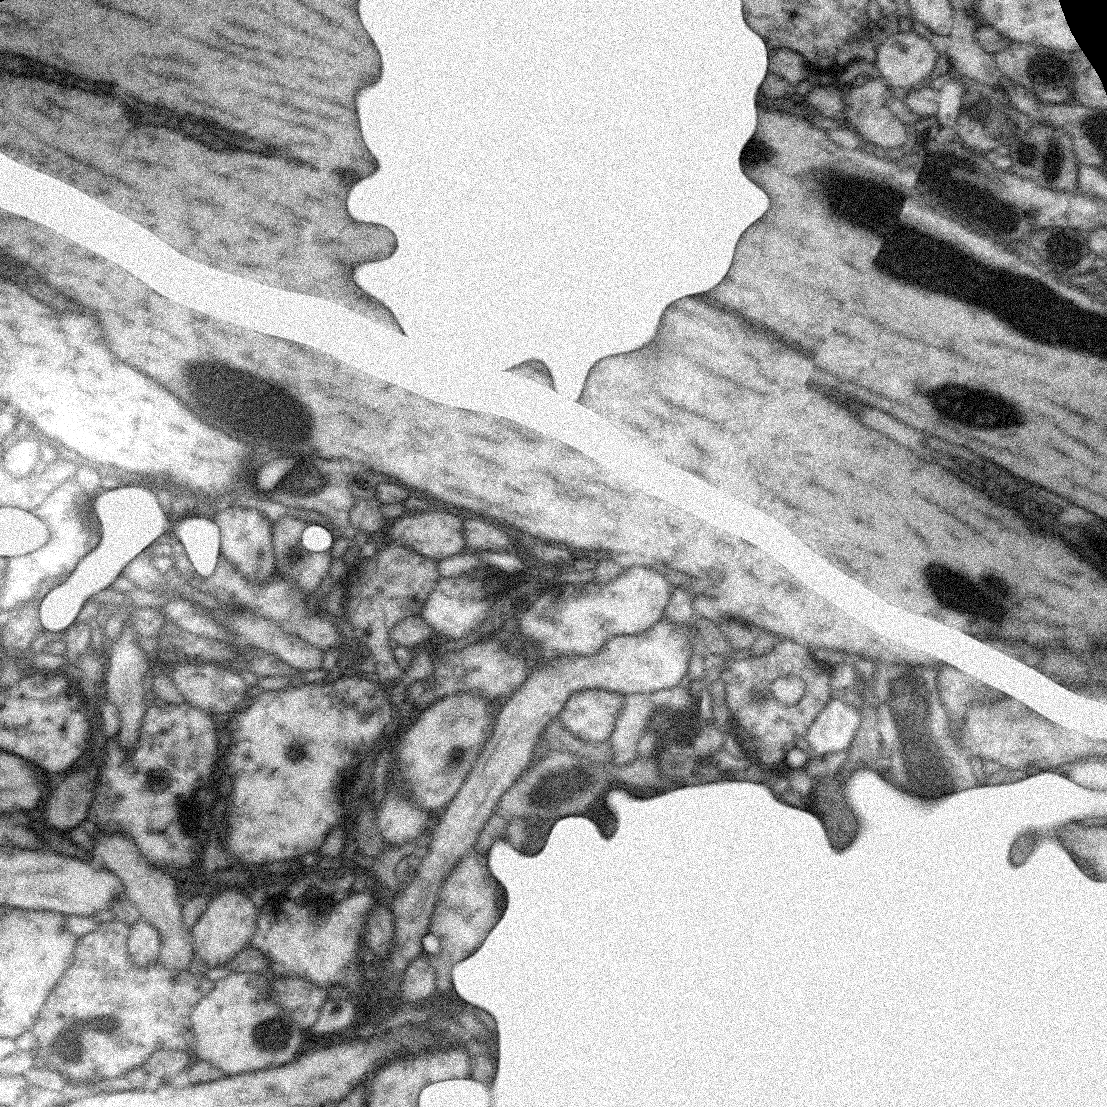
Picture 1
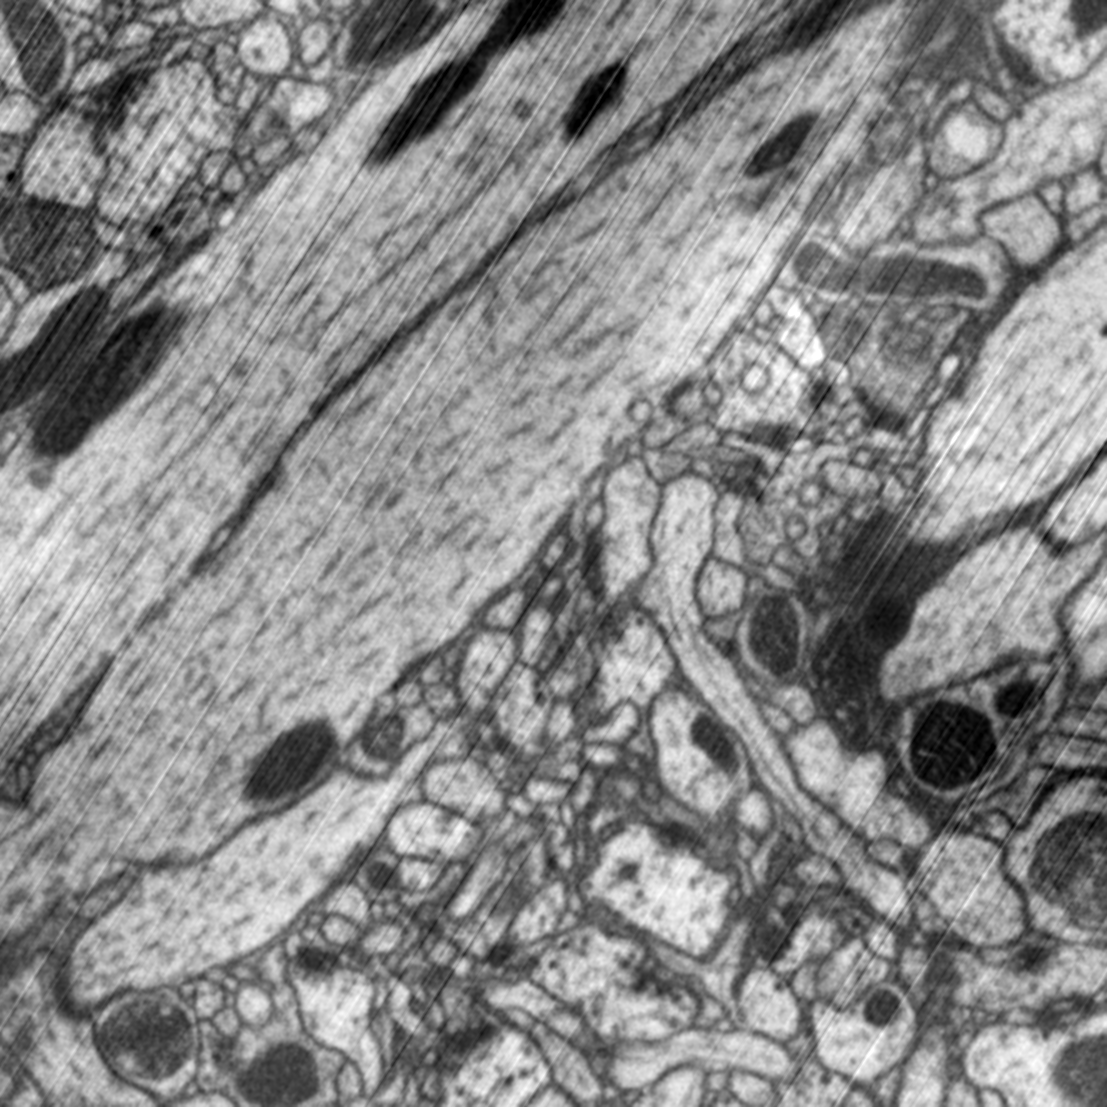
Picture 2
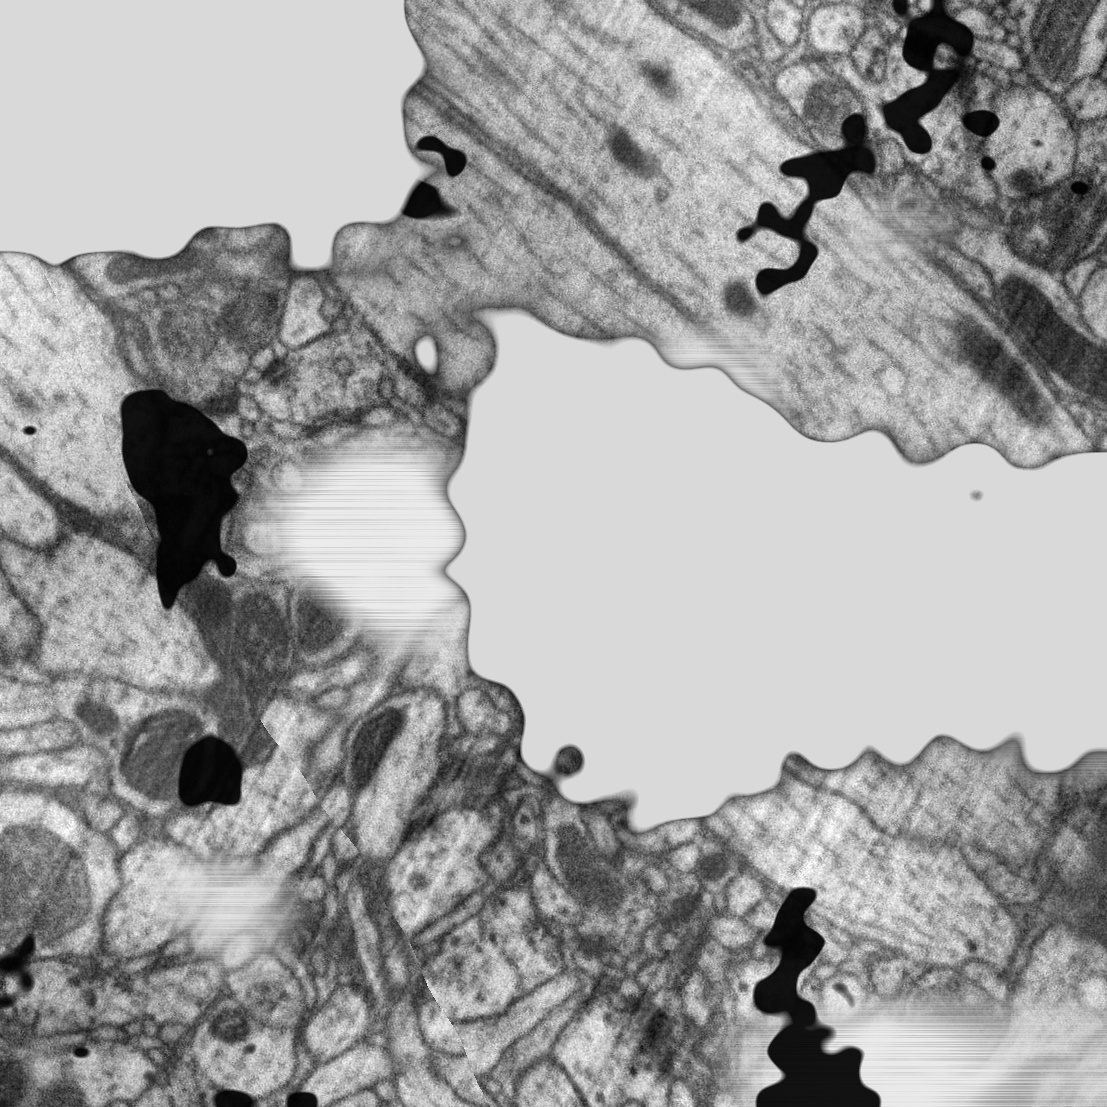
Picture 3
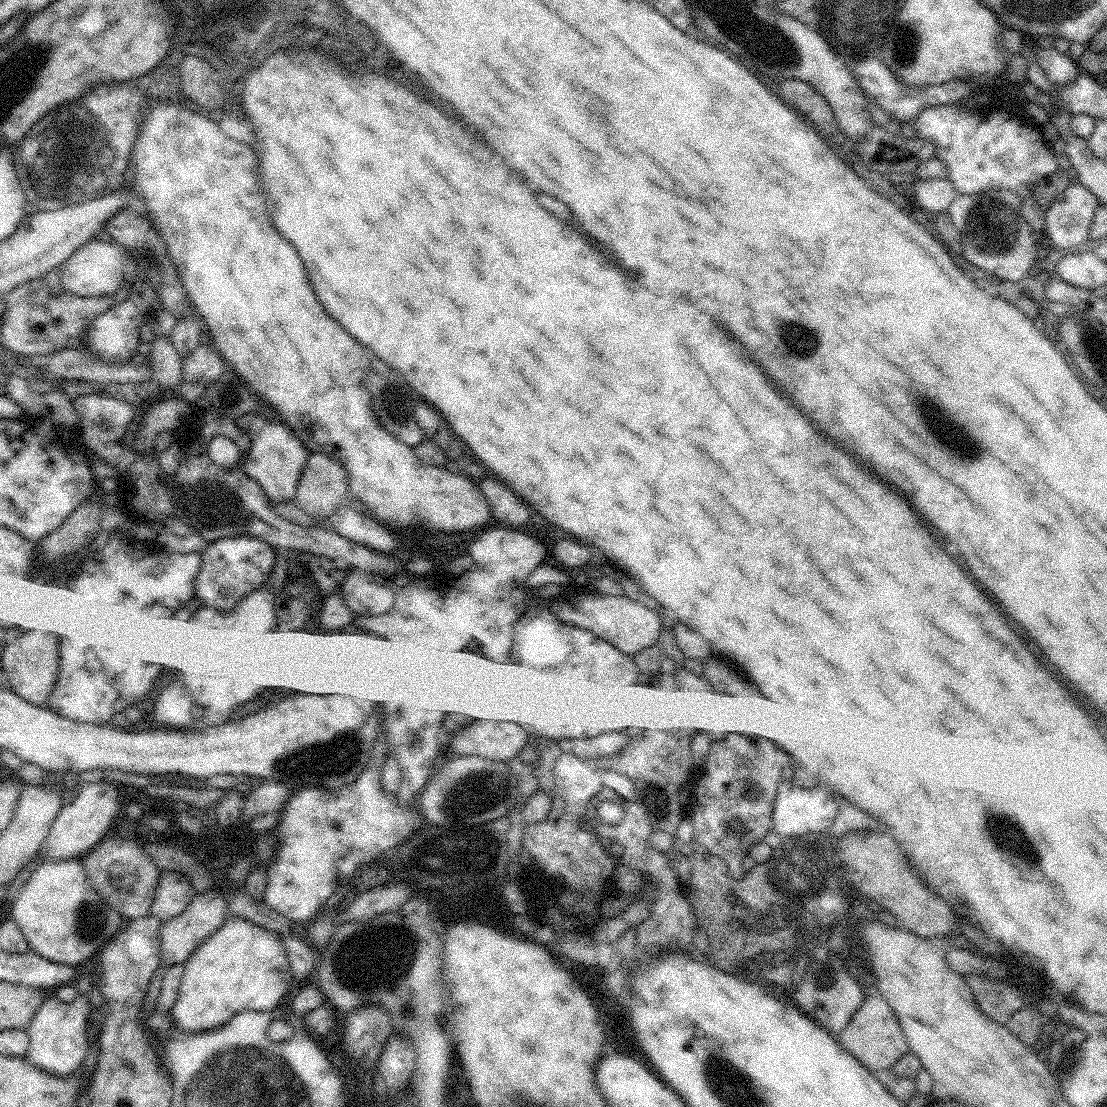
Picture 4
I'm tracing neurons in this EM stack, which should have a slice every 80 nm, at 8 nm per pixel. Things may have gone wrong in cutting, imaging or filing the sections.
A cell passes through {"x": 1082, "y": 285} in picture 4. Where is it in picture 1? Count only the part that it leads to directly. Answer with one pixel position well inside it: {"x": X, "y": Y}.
{"x": 924, "y": 102}

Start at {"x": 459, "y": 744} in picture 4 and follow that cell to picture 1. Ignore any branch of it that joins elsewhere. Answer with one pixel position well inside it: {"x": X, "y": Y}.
{"x": 589, "y": 713}

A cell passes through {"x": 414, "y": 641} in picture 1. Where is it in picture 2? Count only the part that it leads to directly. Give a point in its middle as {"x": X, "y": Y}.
{"x": 561, "y": 724}

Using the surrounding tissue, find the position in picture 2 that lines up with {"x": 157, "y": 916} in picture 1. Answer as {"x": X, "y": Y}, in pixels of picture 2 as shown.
{"x": 720, "y": 1057}

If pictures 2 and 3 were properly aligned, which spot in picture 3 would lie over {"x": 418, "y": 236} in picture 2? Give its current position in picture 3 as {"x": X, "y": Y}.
{"x": 680, "y": 221}

